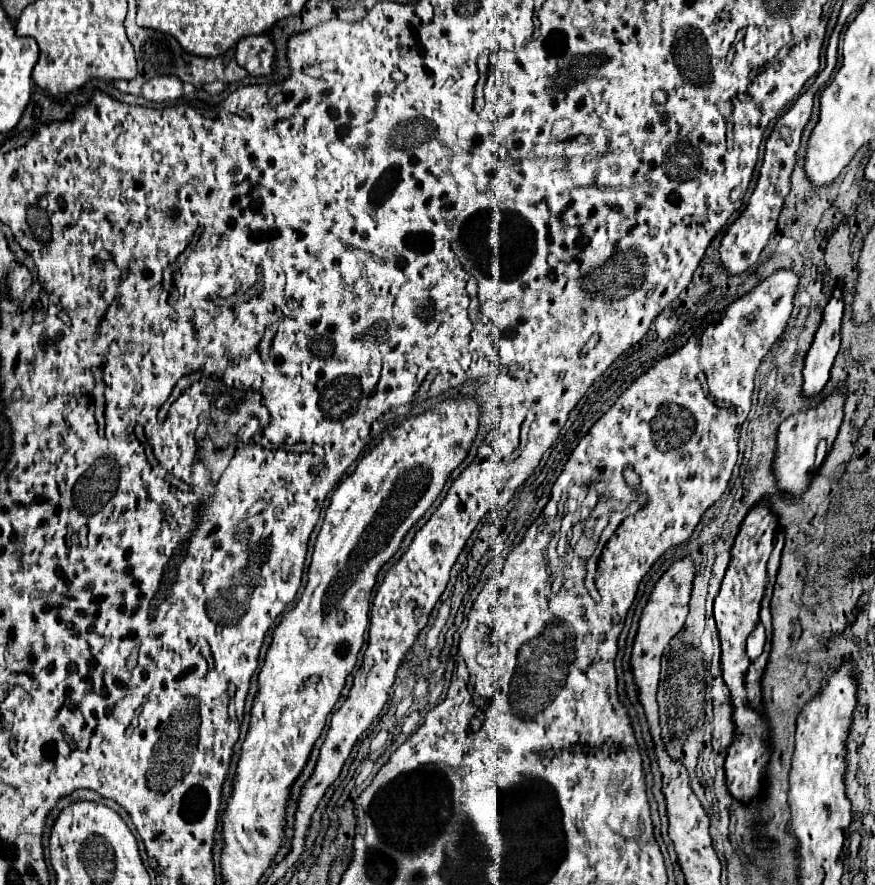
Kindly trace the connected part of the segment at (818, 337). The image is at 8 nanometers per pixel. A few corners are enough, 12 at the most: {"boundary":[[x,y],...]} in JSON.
{"boundary":[[843,292],[833,298],[805,358],[805,398],[817,396],[829,380],[839,352]]}

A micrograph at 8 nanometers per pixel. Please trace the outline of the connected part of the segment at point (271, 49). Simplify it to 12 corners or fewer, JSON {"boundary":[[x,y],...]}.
{"boundary":[[269,36],[237,44],[237,62],[253,76],[275,72]]}

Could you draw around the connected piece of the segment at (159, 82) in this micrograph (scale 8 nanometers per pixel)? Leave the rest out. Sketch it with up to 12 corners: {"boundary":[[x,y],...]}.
{"boundary":[[157,76],[143,84],[141,94],[153,102],[183,96],[177,76]]}

